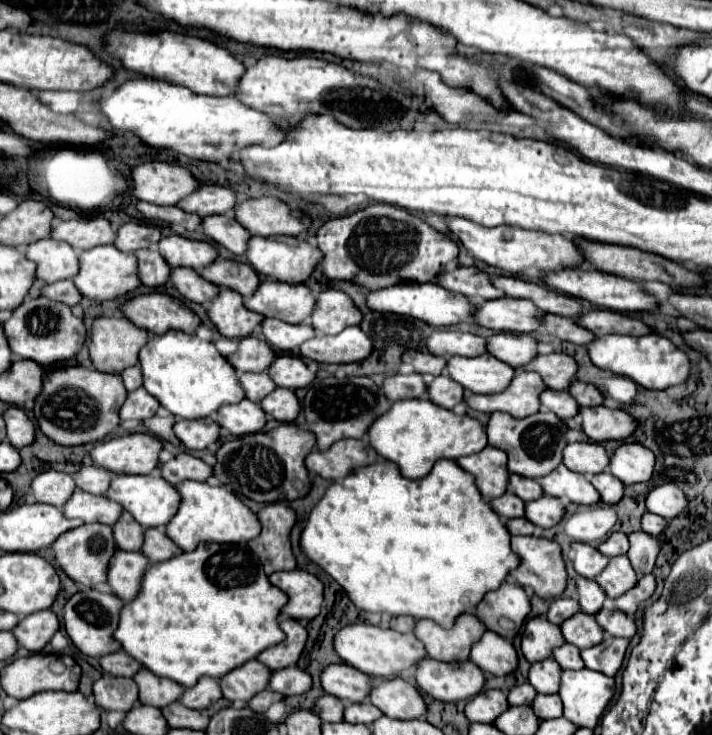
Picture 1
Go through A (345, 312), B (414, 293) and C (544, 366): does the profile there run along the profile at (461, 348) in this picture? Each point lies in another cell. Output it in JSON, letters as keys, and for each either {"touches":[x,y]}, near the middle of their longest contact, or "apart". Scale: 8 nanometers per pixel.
{"A":"apart","B":{"touches":[443,327]},"C":"apart"}

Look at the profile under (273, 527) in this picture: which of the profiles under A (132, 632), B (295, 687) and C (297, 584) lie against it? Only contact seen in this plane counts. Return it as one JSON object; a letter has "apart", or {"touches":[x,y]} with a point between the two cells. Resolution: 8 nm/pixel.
{"A":{"touches":[258,558]},"B":"apart","C":{"touches":[282,570]}}

